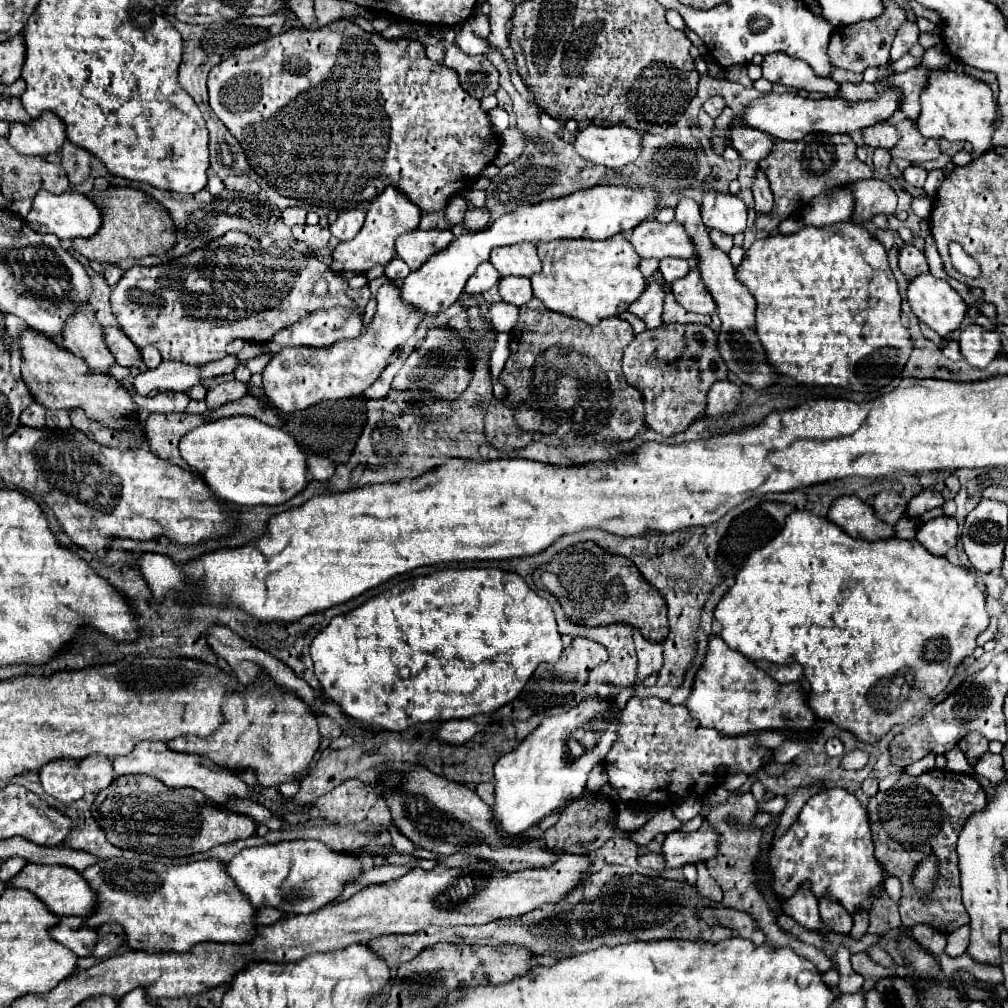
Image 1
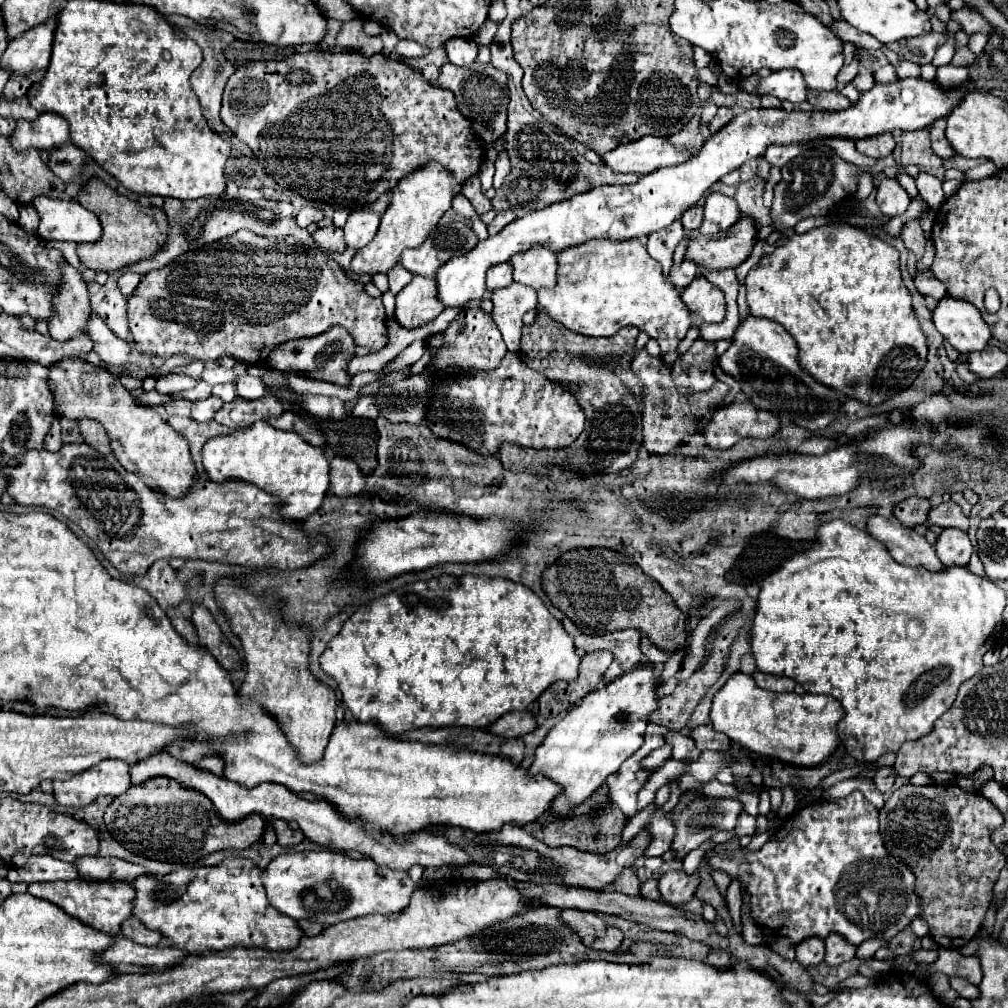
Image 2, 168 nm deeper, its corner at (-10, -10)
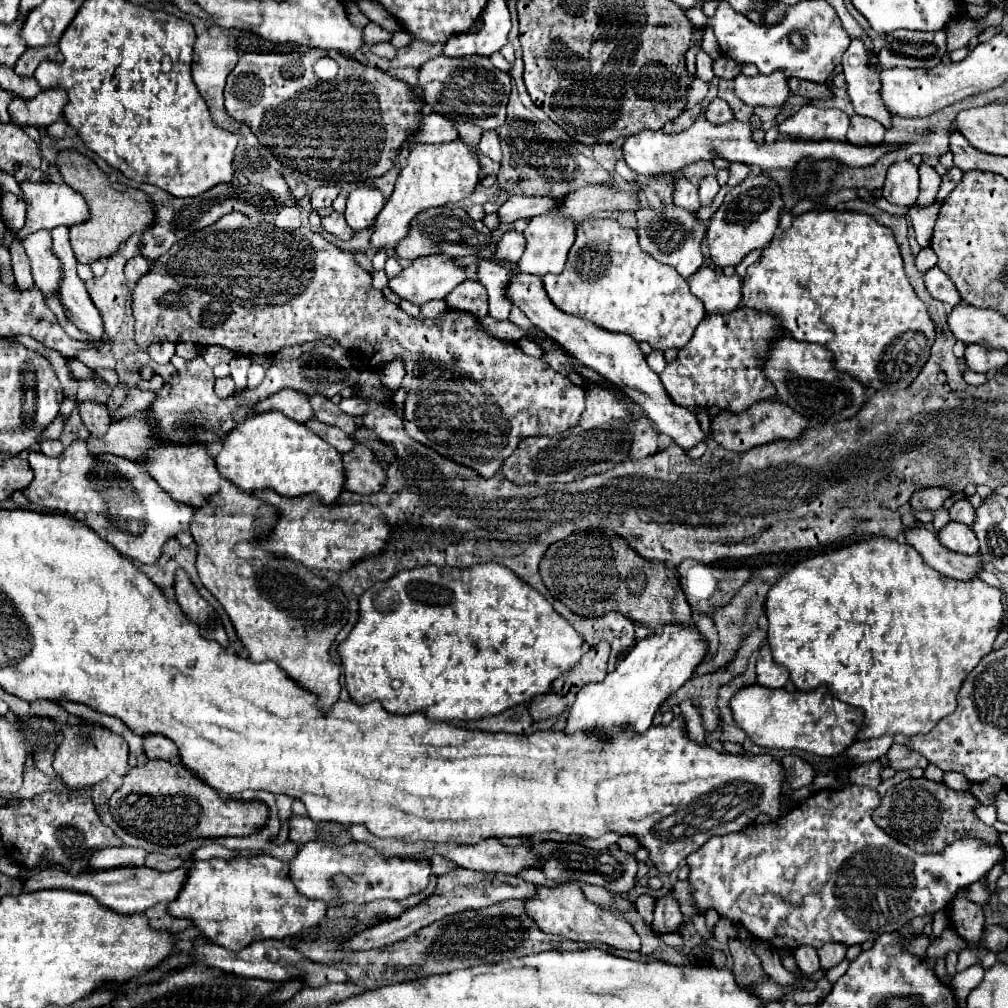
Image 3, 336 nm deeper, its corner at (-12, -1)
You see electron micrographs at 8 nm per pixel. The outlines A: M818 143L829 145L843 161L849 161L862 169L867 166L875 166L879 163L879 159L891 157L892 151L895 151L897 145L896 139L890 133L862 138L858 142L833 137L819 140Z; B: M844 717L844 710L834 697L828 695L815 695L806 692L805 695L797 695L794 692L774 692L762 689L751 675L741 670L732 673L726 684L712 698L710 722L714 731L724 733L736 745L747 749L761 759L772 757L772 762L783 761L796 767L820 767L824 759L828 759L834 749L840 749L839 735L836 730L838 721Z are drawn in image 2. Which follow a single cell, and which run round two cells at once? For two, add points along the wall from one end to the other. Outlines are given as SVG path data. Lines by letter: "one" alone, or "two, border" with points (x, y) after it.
A: two, border (855, 142), (854, 146), (859, 152), (875, 157), (878, 160)
B: one

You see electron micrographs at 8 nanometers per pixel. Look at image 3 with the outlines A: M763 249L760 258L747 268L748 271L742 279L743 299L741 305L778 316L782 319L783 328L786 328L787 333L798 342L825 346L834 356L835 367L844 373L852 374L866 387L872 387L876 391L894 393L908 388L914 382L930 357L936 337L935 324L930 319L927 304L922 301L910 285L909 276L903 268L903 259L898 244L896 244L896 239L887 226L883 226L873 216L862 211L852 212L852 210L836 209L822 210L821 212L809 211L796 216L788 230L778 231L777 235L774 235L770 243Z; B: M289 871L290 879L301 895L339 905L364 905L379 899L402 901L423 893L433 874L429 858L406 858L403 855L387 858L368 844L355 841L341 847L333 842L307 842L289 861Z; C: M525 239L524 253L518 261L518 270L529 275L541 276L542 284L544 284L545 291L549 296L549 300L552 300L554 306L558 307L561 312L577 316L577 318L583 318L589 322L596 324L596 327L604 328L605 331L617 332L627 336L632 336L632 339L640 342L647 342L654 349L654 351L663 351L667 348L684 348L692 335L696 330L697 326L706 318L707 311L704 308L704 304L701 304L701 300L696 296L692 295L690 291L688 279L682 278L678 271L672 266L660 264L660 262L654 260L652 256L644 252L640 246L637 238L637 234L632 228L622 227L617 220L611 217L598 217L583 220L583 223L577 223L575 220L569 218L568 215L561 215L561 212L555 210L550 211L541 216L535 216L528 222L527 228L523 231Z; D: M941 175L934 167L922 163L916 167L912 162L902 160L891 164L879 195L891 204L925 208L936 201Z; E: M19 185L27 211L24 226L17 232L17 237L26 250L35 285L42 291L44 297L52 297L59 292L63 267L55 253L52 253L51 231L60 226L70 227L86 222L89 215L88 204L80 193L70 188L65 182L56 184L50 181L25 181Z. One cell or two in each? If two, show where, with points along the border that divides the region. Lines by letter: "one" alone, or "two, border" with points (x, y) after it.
A: one
B: one
C: two, border (577, 223), (574, 241), (567, 251), (562, 270), (556, 274), (548, 271), (541, 277)
D: two, border (918, 167), (918, 186), (916, 204)
E: two, border (50, 231), (40, 228), (25, 234), (20, 239)

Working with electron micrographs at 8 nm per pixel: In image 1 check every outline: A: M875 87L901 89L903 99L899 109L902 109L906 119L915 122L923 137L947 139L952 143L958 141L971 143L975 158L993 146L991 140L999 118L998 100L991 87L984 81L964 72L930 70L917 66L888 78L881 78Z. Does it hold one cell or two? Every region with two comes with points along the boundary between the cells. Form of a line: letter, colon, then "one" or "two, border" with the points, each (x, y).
A: two, border (931, 70), (926, 85), (919, 95), (920, 112), (914, 121)

